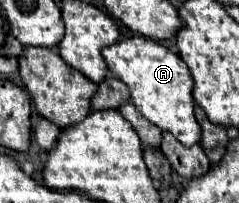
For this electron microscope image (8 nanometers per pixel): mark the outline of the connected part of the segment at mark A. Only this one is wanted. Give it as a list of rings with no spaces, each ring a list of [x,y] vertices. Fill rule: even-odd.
[[[135,36],[107,46],[103,50],[103,58],[111,74],[115,74],[129,86],[131,102],[151,124],[165,132],[171,132],[183,146],[193,146],[201,142],[201,126],[197,124],[193,114],[193,76],[187,64],[177,54],[173,54],[161,42]]]

